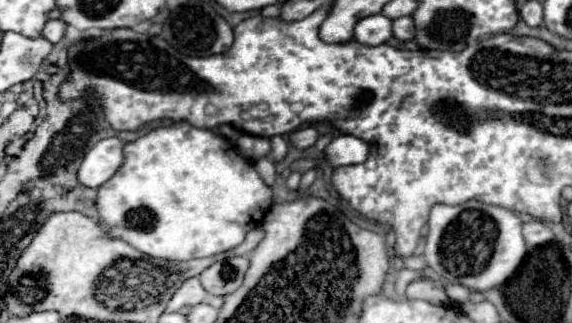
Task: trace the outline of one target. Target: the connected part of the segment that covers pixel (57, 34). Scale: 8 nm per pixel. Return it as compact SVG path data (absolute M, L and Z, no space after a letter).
M60 19L48 21L48 23L44 25L40 37L42 37L42 39L48 39L50 43L58 43L58 41L62 39L62 35L64 35L64 27L66 27L66 25L64 25Z

